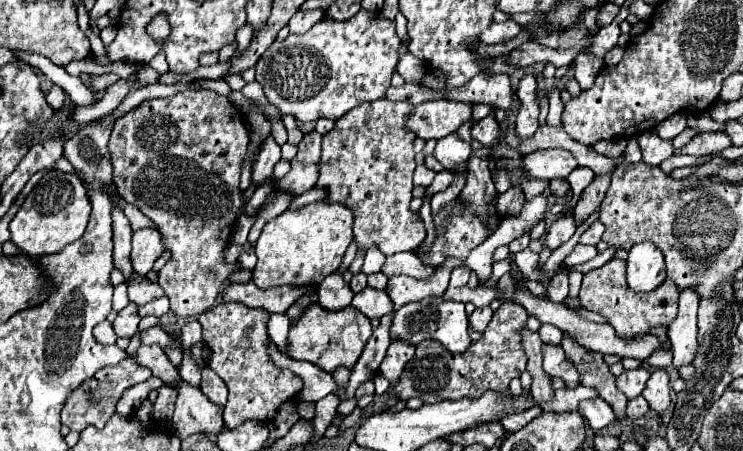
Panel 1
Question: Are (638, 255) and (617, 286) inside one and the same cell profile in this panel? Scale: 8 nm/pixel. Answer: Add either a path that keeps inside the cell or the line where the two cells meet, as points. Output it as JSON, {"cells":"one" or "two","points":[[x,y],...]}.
{"cells":"two","points":[[626,261],[627,283],[637,293],[650,293],[653,289],[659,287],[666,278]]}

